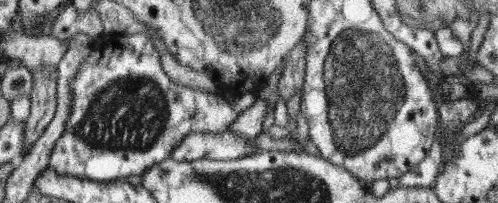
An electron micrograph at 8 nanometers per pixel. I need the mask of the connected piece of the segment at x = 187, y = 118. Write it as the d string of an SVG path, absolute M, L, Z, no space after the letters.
M103 33L94 38L92 48L89 57L79 65L71 85L71 117L67 119L64 135L55 143L48 162L47 169L61 176L101 183L141 176L151 167L170 158L187 135L195 132L227 132L239 119L239 114L253 106L257 99L253 93L233 98L224 93L215 95L173 83L161 67L159 53L143 33L126 36Z

